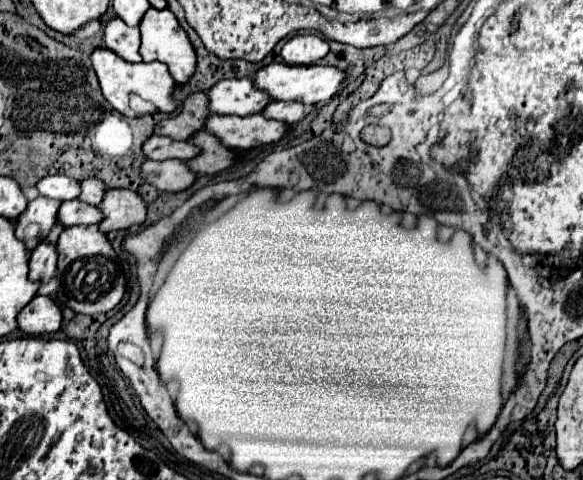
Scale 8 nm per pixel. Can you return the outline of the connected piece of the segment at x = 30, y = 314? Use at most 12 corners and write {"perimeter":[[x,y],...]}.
{"perimeter":[[34,296],[18,314],[26,334],[60,330],[62,312],[48,296]]}

